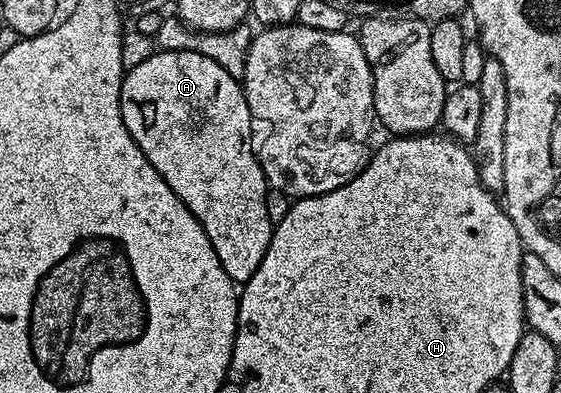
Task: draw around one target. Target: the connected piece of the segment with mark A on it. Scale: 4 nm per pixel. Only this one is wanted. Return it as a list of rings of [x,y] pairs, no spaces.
[[[159,50],[148,56],[144,62],[128,69],[121,84],[121,116],[129,136],[145,152],[149,164],[161,172],[165,184],[197,216],[221,260],[221,268],[232,282],[247,282],[257,272],[265,252],[269,248],[273,224],[269,212],[265,212],[267,199],[267,177],[251,148],[251,113],[243,95],[240,79],[229,76],[221,64],[209,60],[196,50]]]

